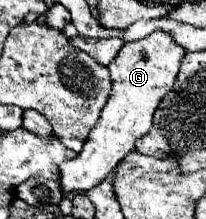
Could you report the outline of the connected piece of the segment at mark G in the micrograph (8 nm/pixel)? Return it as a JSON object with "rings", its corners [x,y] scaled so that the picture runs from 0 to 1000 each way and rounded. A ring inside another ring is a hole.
{"rings":[[[777,137],[592,210],[524,301],[544,338],[544,429],[495,493],[476,566],[437,603],[398,694],[359,731],[320,731],[282,758],[301,877],[427,877],[476,849],[573,758],[573,740],[650,685],[650,648],[728,603],[738,530],[777,457],[835,411],[893,247],[903,237],[874,228],[874,210],[845,210],[835,174]]]}

